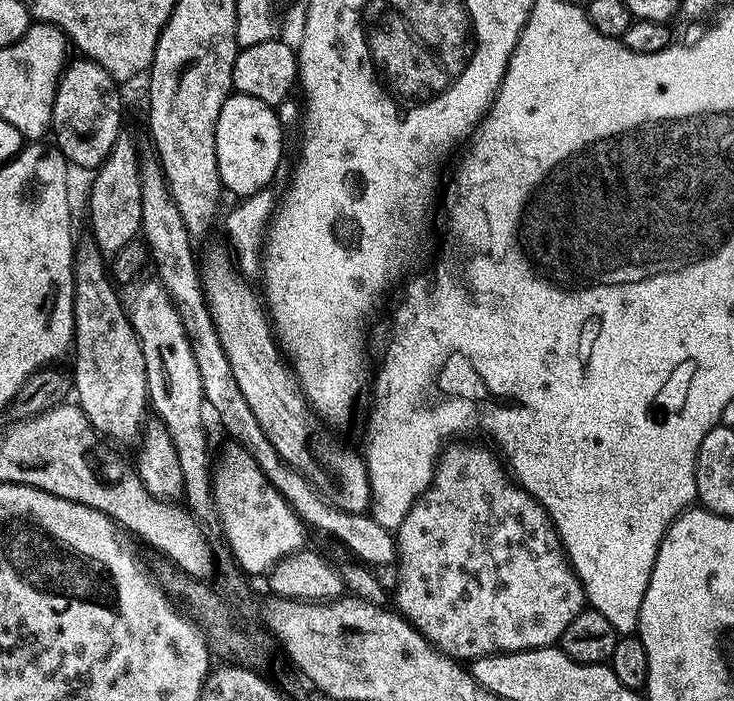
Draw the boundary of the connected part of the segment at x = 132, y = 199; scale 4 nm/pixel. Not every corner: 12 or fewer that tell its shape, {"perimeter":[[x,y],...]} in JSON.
{"perimeter":[[128,134],[90,180],[90,231],[112,258],[141,235],[141,161]]}

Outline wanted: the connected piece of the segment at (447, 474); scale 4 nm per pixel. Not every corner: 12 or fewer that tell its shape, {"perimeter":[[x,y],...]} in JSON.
{"perimeter":[[445,447],[395,529],[395,611],[445,656],[586,604],[505,461]]}

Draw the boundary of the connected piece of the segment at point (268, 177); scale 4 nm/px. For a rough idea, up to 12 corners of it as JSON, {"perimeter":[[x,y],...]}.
{"perimeter":[[233,94],[216,123],[220,183],[252,198],[284,156],[277,109]]}

